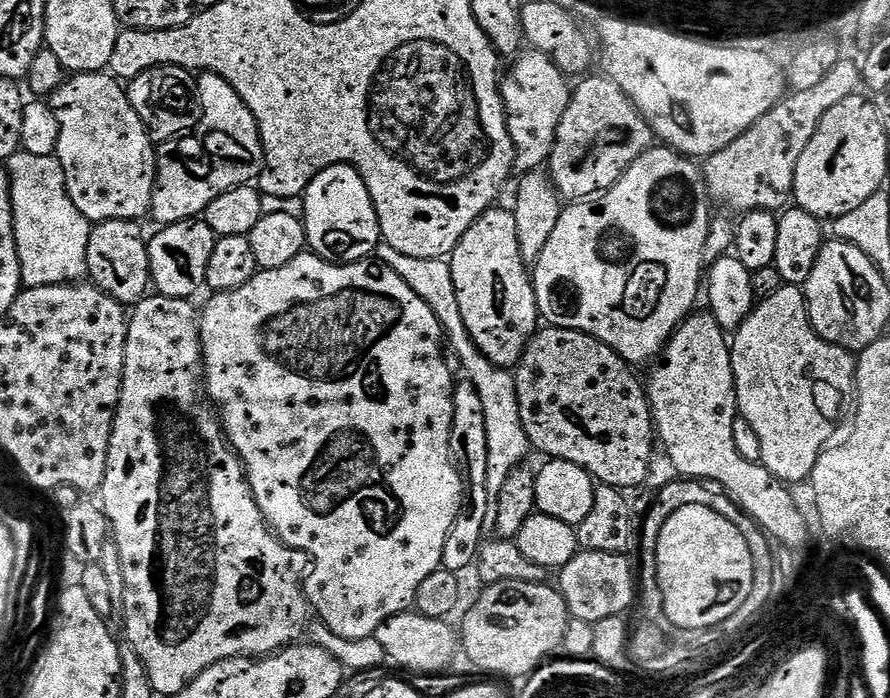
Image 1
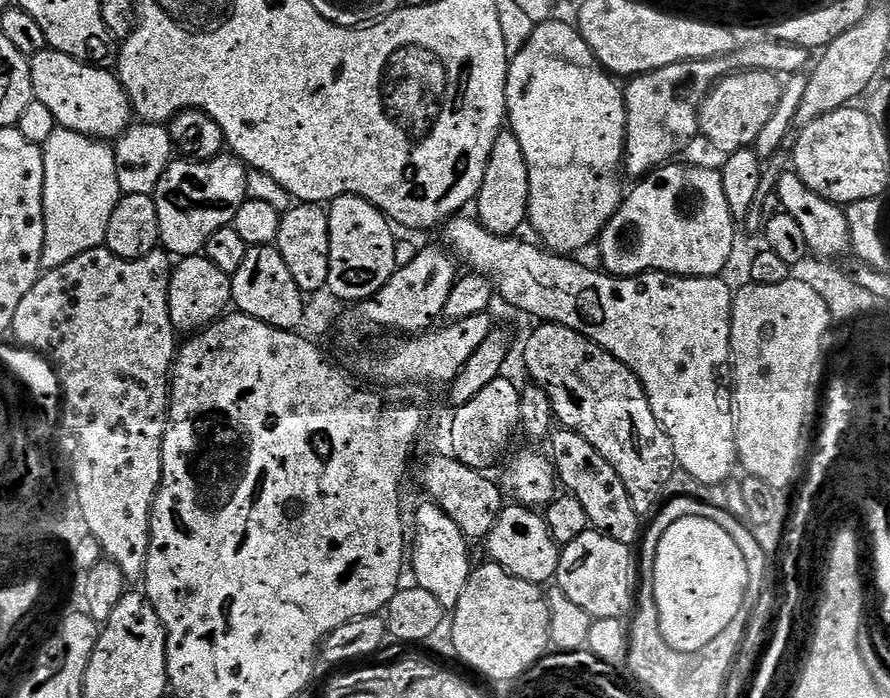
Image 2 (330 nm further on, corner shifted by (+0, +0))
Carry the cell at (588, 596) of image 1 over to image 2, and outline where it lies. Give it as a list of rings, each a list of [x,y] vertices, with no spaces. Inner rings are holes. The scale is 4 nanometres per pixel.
[[[589,530],[578,534],[574,542],[563,545],[560,549],[560,561],[554,584],[562,590],[562,594],[566,594],[566,598],[570,598],[570,602],[582,606],[586,614],[597,620],[627,617],[633,611],[634,597],[638,592],[638,564],[634,559],[633,549],[622,542],[614,542],[614,538],[606,538],[606,534],[601,532]]]

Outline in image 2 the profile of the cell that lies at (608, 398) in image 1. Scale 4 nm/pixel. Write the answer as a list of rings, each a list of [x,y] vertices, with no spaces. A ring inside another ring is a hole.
[[[547,322],[537,323],[535,327],[524,344],[527,379],[546,390],[552,403],[553,417],[563,427],[582,434],[582,438],[586,438],[586,442],[590,442],[590,446],[594,446],[594,450],[598,450],[598,454],[602,454],[602,458],[606,458],[606,462],[610,462],[610,466],[618,470],[618,478],[622,478],[622,483],[626,485],[626,494],[630,494],[634,510],[638,510],[641,518],[647,517],[665,499],[664,491],[667,490],[672,475],[677,475],[678,465],[674,446],[658,418],[654,418],[654,410],[650,410],[650,402],[642,382],[638,382],[638,378],[626,365],[618,362],[614,354],[602,350],[602,346],[578,334],[578,330]]]

